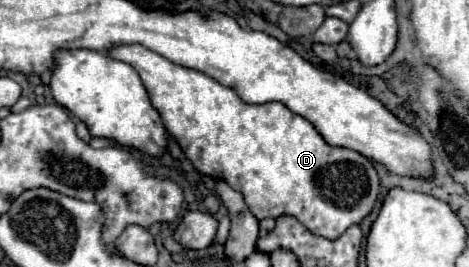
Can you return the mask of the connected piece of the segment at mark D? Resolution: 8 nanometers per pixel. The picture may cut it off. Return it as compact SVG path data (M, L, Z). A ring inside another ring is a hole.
M138 44L116 46L108 54L134 66L134 70L140 74L150 94L152 106L160 112L168 134L178 142L192 166L206 176L216 180L224 178L230 186L238 188L244 196L244 202L250 206L250 212L258 220L268 216L294 216L312 234L334 240L342 236L352 224L360 224L374 210L374 204L380 196L380 180L372 160L358 154L356 150L326 144L306 118L294 114L284 104L246 104L232 88L218 84L198 70L176 66L168 58Z

